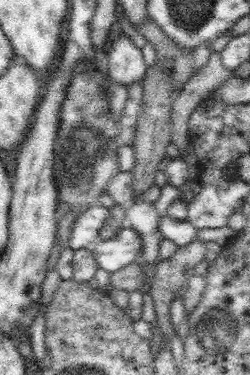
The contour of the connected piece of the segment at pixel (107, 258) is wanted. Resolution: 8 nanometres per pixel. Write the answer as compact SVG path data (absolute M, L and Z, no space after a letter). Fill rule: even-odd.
M128 224L119 225L116 236L110 239L98 239L91 246L99 268L114 272L139 260L142 252L142 240L138 232Z

